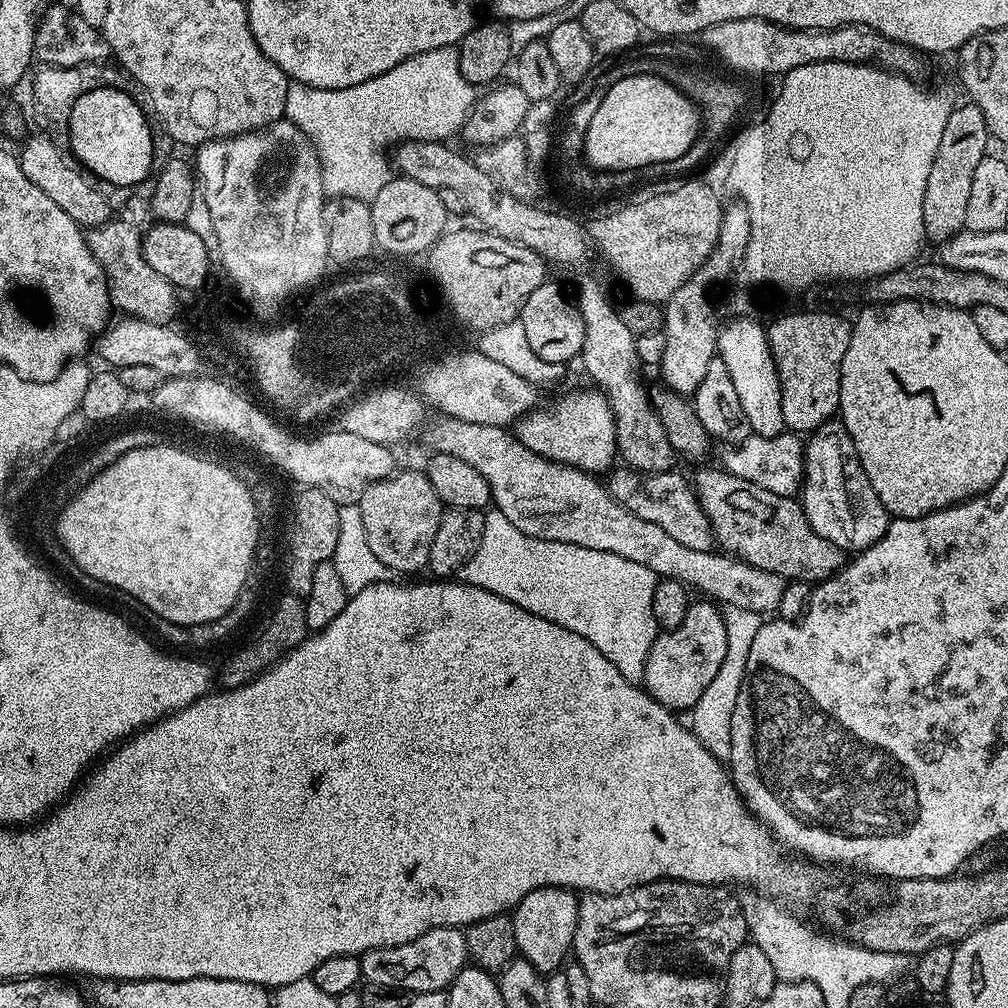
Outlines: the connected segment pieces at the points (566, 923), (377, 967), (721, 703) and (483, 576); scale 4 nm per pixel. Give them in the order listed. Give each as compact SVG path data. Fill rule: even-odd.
M539 888L526 894L526 898L522 898L510 913L516 951L522 959L542 974L557 971L572 952L579 905L577 893L570 888Z
M435 928L414 938L414 942L402 942L402 946L375 948L363 953L360 956L360 974L369 984L398 988L405 994L444 992L469 960L466 938L461 929Z
M725 607L723 614L726 622L726 658L722 660L722 666L718 668L718 674L714 674L710 686L706 686L706 694L702 694L702 698L698 698L696 705L690 709L690 727L698 742L702 742L702 746L706 746L714 758L728 762L730 722L734 718L734 706L738 706L738 694L746 678L746 662L750 662L750 646L758 635L762 616L758 612L730 607Z
M488 510L484 512L482 542L478 550L474 550L474 558L466 562L458 576L463 583L490 590L490 594L498 594L498 598L506 598L506 602L514 602L514 606L522 606L522 610L530 610L530 614L546 618L546 622L554 622L566 630L574 630L574 634L582 634L590 646L598 646L598 650L602 650L602 654L606 654L606 658L618 666L622 678L631 684L643 681L646 658L658 635L656 619L652 613L658 577L646 570L646 566L618 558L618 554L606 554L602 550L586 550L586 546L527 536L518 530L518 526L514 526L514 522L507 520L506 514Z

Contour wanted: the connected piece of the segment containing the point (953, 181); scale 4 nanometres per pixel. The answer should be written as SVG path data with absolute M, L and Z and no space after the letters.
M964 102L961 108L953 107L949 111L942 142L938 142L938 154L934 154L934 166L930 166L930 178L926 178L926 198L922 200L924 234L929 241L943 242L965 231L966 205L974 182L974 170L978 162L989 155L988 143L986 118L976 104Z

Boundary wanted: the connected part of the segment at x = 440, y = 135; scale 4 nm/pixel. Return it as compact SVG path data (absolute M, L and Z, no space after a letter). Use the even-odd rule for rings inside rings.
M455 47L439 48L438 50L430 50L422 54L414 54L406 62L402 62L398 66L394 66L394 70L386 70L386 74L378 74L378 78L370 78L370 82L362 82L358 86L346 86L342 90L322 90L314 86L306 86L295 82L289 83L286 90L286 106L284 107L284 115L290 122L294 122L297 126L312 139L312 145L315 146L317 154L320 155L320 162L324 169L324 190L329 197L349 196L350 198L358 198L359 200L371 201L378 194L378 190L382 190L382 186L386 186L386 182L390 182L394 178L394 168L390 163L390 150L395 149L397 144L403 144L405 140L438 140L447 141L448 136L452 136L461 131L464 127L464 119L472 113L472 107L475 106L478 99L477 89L473 84L468 82L462 70L460 69L460 54Z

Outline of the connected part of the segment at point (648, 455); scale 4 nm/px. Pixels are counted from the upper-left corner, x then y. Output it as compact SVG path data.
M584 276L576 284L576 296L574 292L574 303L580 309L580 317L584 323L584 341L580 351L579 363L584 363L584 368L588 371L588 376L593 380L595 387L604 393L608 399L608 405L612 407L612 413L616 419L616 447L618 456L627 467L633 472L670 472L673 471L674 462L677 463L676 451L670 446L670 438L662 426L662 422L656 413L656 407L652 404L649 389L644 389L644 384L640 381L640 371L642 365L638 354L635 352L636 336L626 330L620 317L620 309L610 297L604 293L604 288L592 276Z

